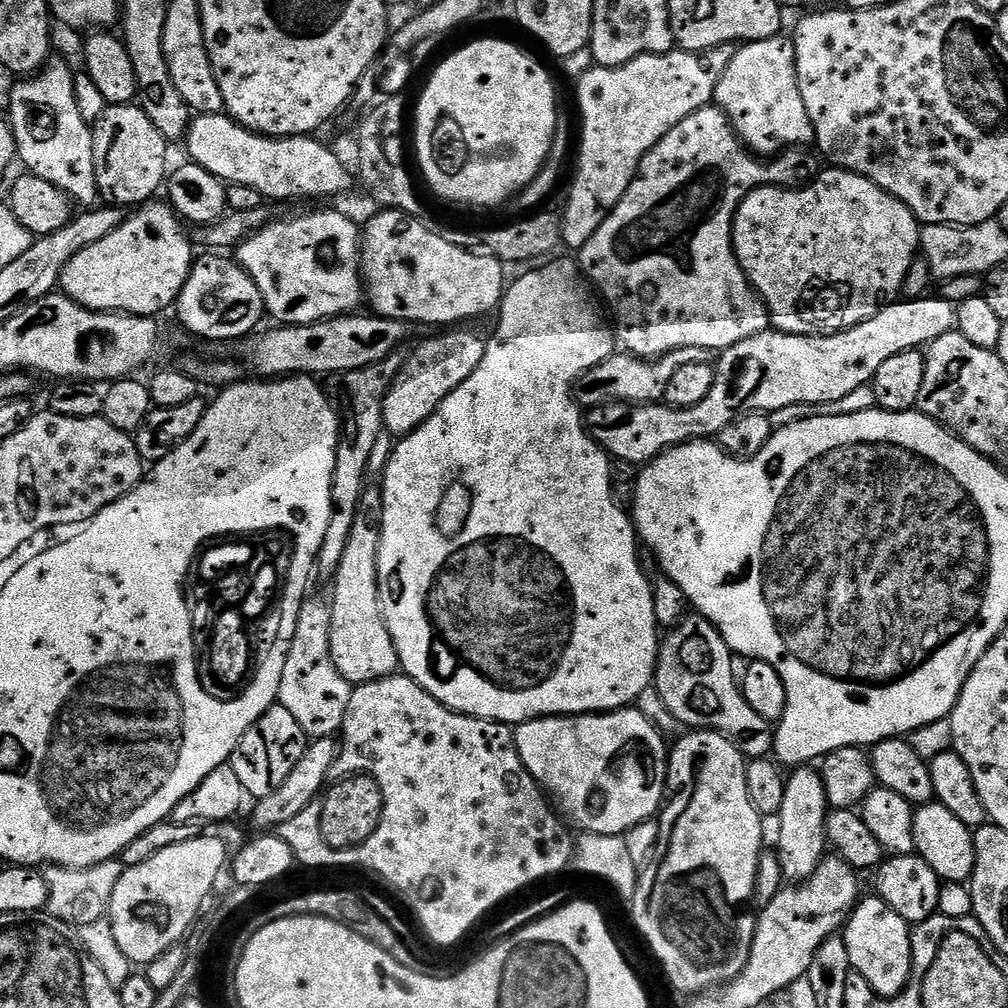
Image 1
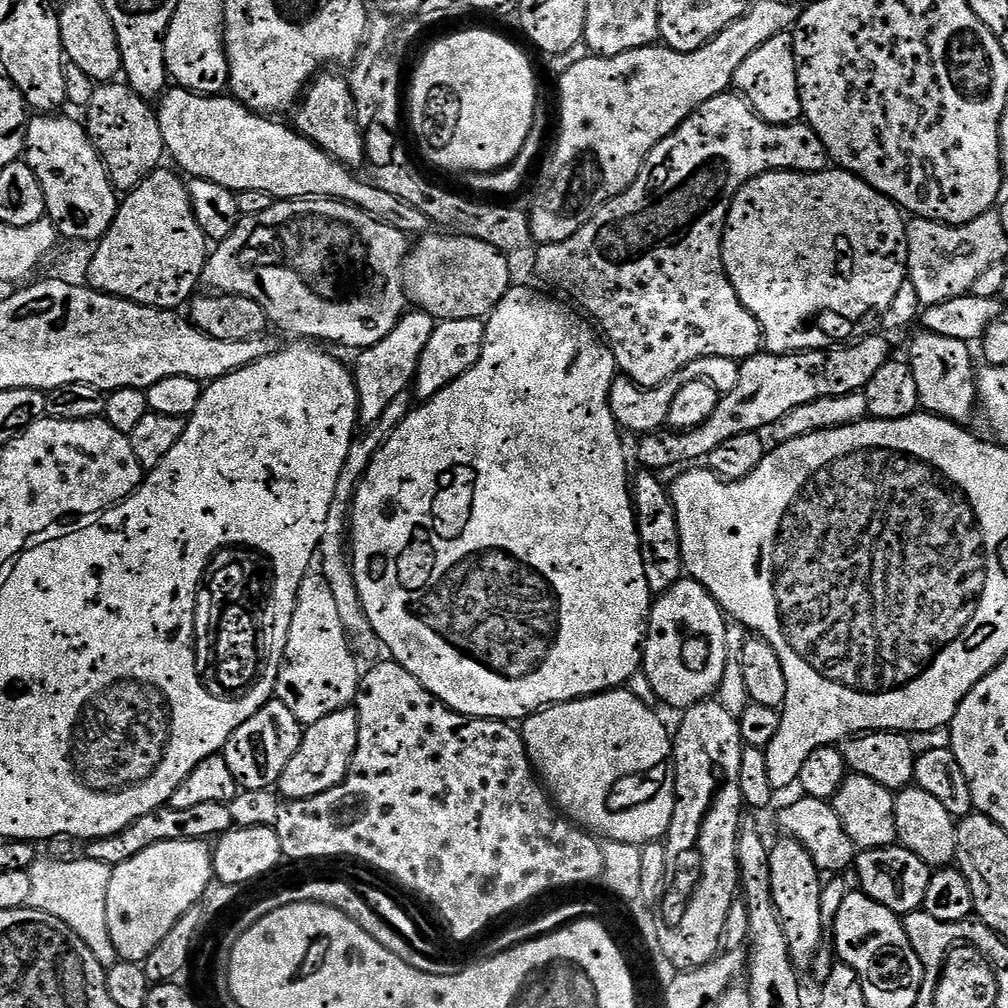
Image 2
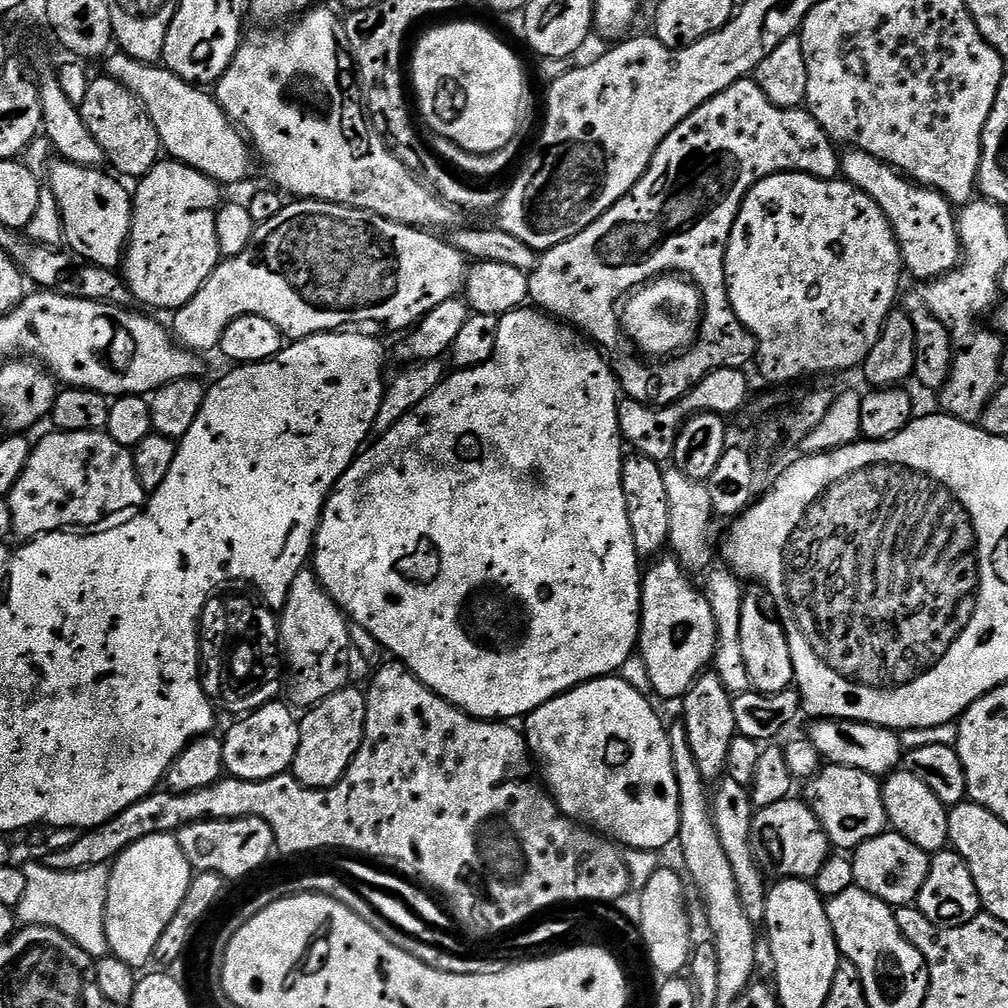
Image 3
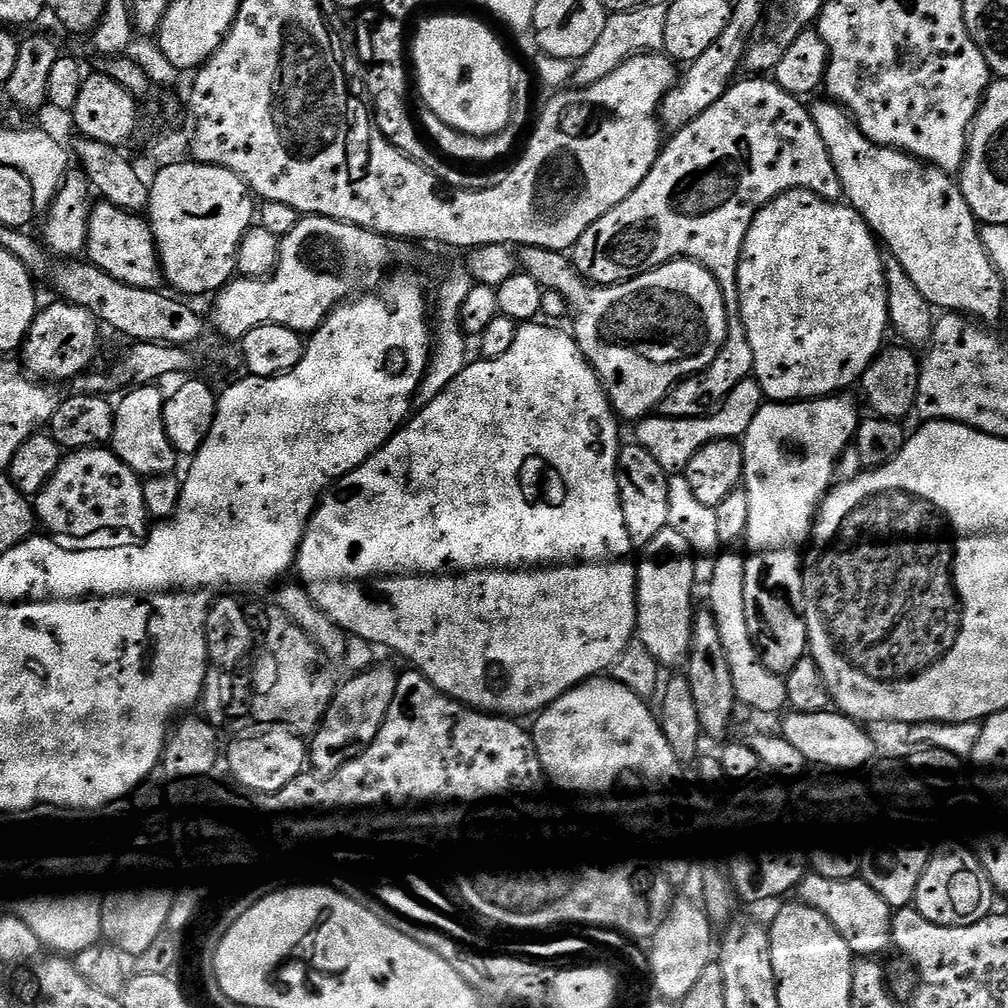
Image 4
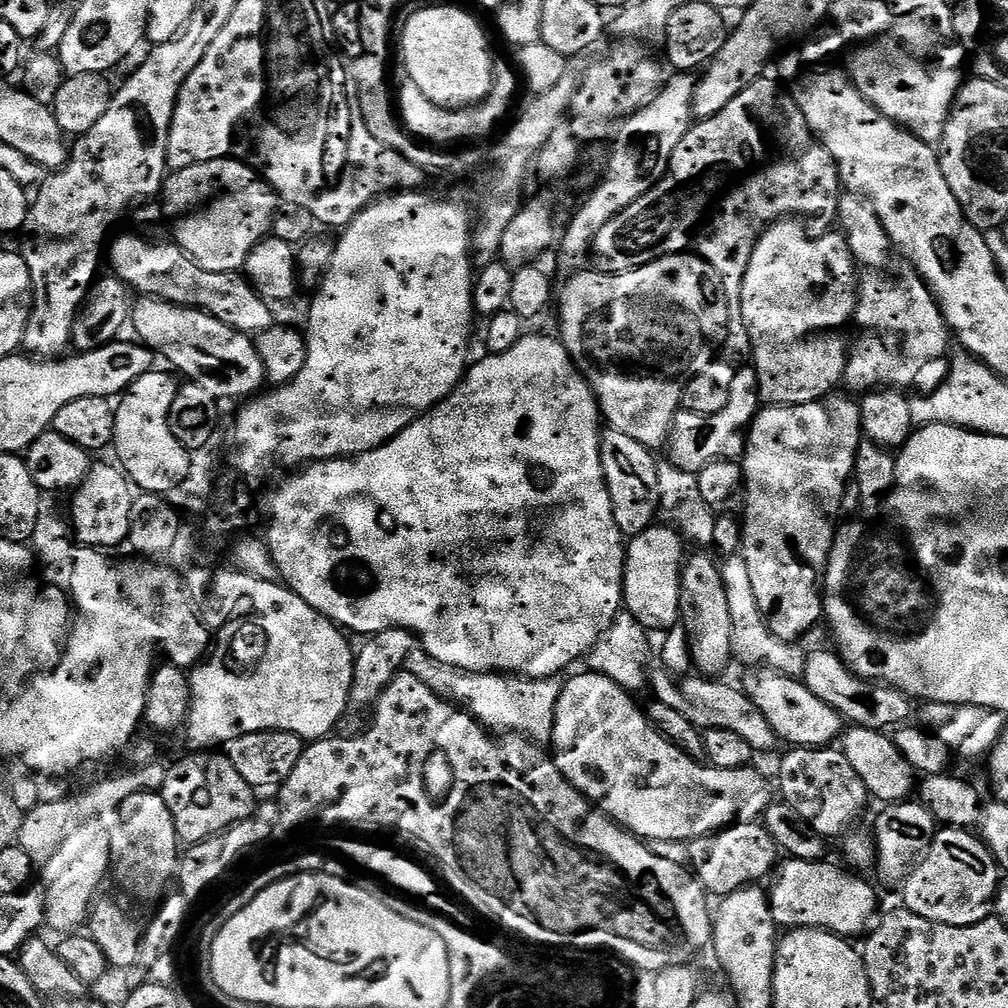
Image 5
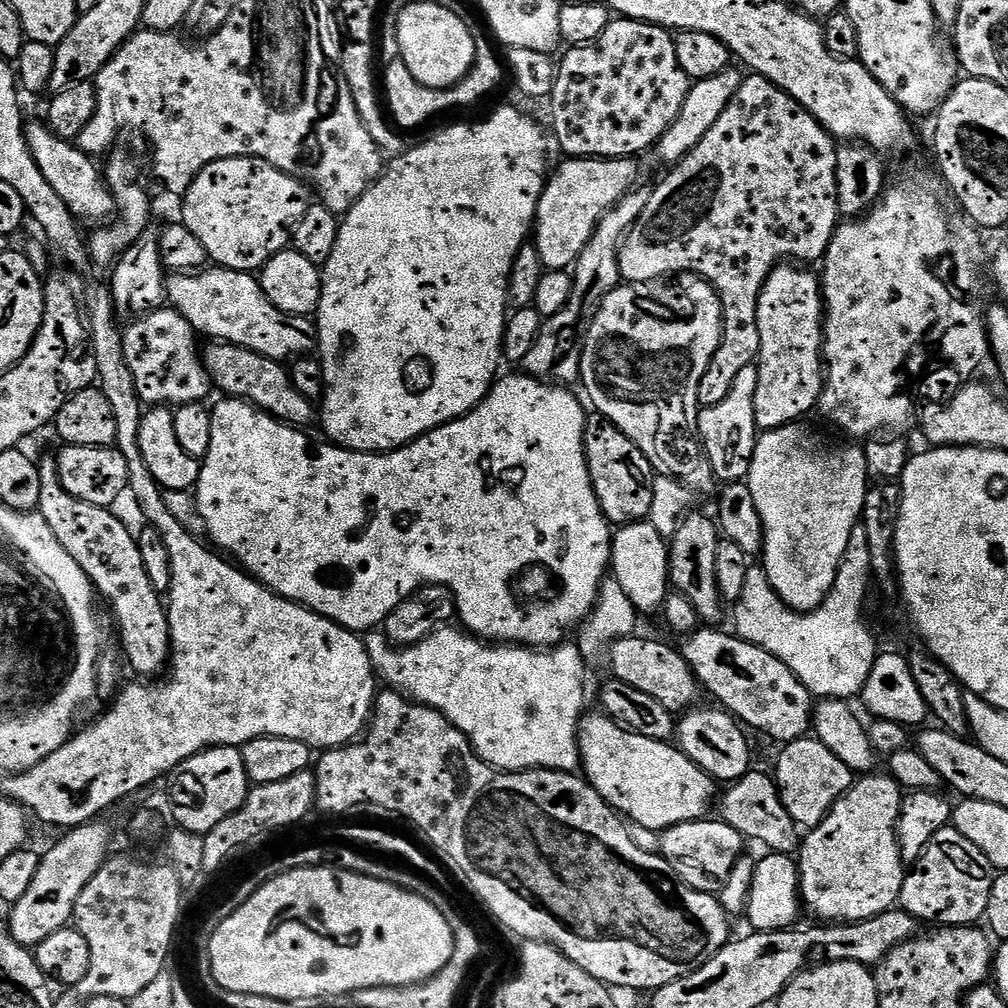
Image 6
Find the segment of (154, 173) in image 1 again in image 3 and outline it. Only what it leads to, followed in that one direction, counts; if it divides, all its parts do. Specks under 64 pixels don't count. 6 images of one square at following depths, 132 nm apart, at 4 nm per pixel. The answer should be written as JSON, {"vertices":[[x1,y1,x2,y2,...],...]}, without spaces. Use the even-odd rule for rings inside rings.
{"vertices":[[100,74,97,80,96,77,89,79,86,99,78,107,82,122,86,122,86,130,90,130,90,134,98,138,98,142,104,147,107,163,112,163,121,177,145,176,161,159,158,130,150,114,133,92,126,90,126,86,122,86,118,81,110,79,107,74]]}

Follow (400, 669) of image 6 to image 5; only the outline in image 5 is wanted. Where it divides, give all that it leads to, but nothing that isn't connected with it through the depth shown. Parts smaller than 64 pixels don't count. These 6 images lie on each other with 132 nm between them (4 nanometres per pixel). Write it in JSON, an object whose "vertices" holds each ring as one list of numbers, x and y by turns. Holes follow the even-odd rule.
{"vertices":[[414,650,408,656,406,670,414,674,414,678,426,682,434,694,463,708,493,733,524,736,540,746,552,739,552,723,562,687,559,679,525,680,507,674,459,672,456,668,445,668,423,650]]}

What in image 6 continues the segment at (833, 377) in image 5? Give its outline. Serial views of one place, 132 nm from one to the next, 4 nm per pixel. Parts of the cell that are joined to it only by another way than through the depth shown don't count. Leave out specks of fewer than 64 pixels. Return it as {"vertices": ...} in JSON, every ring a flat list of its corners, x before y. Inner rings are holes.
{"vertices":[[784,263,778,266,775,271,768,275,768,278,758,298,758,338,760,339,760,354,756,369,758,370,758,390,754,390,754,418,756,419,756,427,760,430,767,430,770,428,781,428,787,424,795,424,803,421,804,415,808,411,815,409,820,402,820,396,824,392,824,385,826,383,826,365,824,362,824,294,820,287,820,277,814,271,807,272,807,267,793,266,791,263]]}

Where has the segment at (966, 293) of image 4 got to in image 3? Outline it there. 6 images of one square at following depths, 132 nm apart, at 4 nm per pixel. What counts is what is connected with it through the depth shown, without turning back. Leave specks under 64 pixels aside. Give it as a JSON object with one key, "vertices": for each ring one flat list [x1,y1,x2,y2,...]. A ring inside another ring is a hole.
{"vertices":[[848,148,845,153,840,156,843,179,874,198,874,202,878,202,878,206,892,223,907,275,909,272,910,275,917,276,917,281,927,282,953,272,962,260,962,245,956,229,958,216,953,204,942,193,935,192,933,188,920,187,897,168,890,167,860,148]]}

